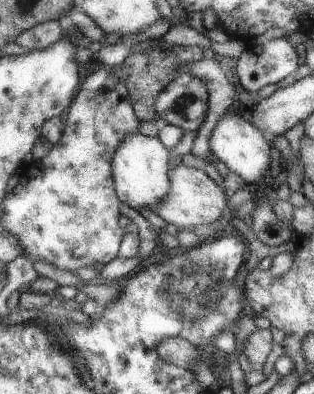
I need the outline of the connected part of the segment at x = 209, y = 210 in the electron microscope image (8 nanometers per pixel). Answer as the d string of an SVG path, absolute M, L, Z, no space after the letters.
M182 163L171 172L173 191L169 199L154 212L158 213L167 223L173 223L184 229L214 225L222 217L228 219L230 198L224 185L218 185L204 169L191 168Z

